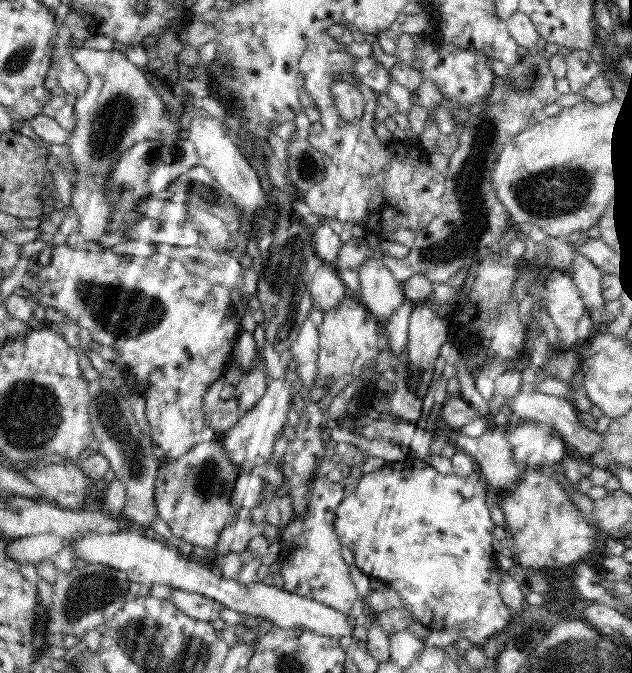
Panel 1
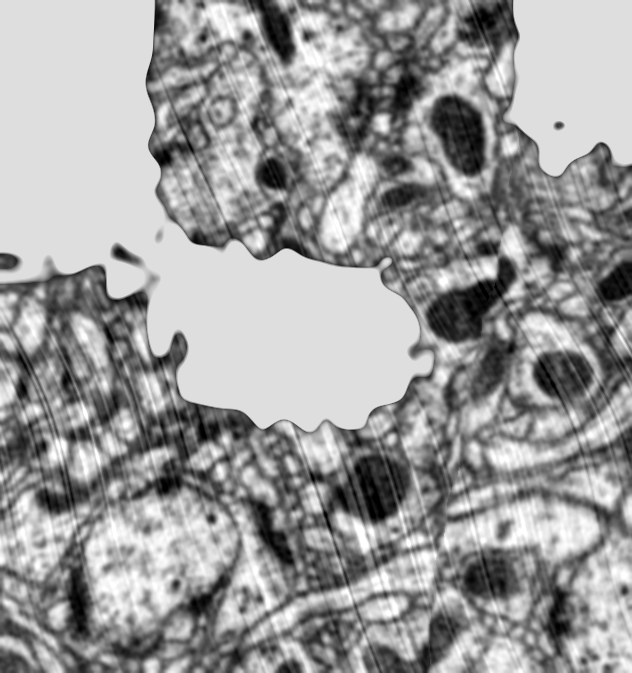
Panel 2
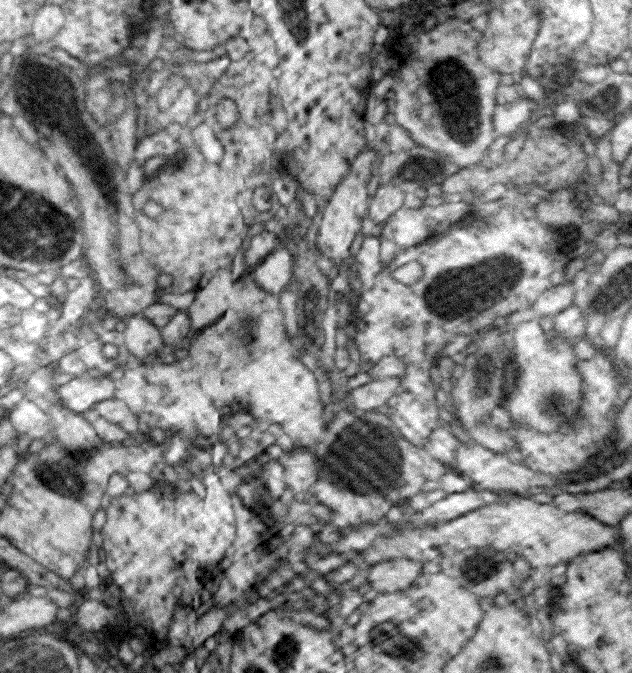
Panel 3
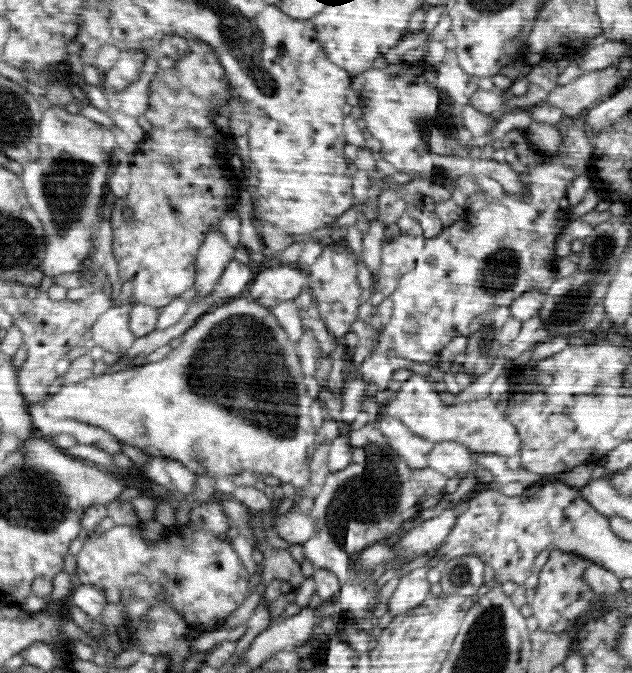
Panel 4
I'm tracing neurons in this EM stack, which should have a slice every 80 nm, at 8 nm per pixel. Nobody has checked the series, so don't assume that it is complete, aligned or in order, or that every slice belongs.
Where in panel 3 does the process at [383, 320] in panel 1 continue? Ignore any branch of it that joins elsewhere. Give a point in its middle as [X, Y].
[222, 295]

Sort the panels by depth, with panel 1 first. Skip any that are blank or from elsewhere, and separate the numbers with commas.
1, 2, 3, 4

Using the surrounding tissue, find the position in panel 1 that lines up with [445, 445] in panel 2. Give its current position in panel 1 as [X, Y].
[148, 442]

